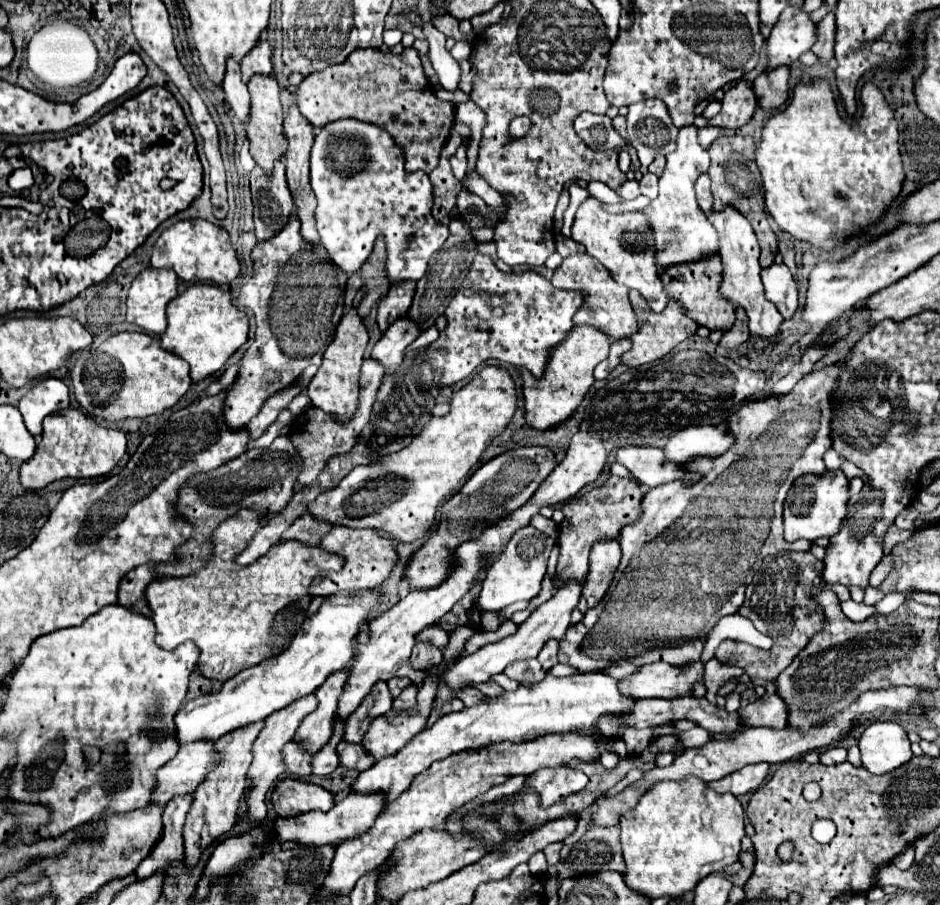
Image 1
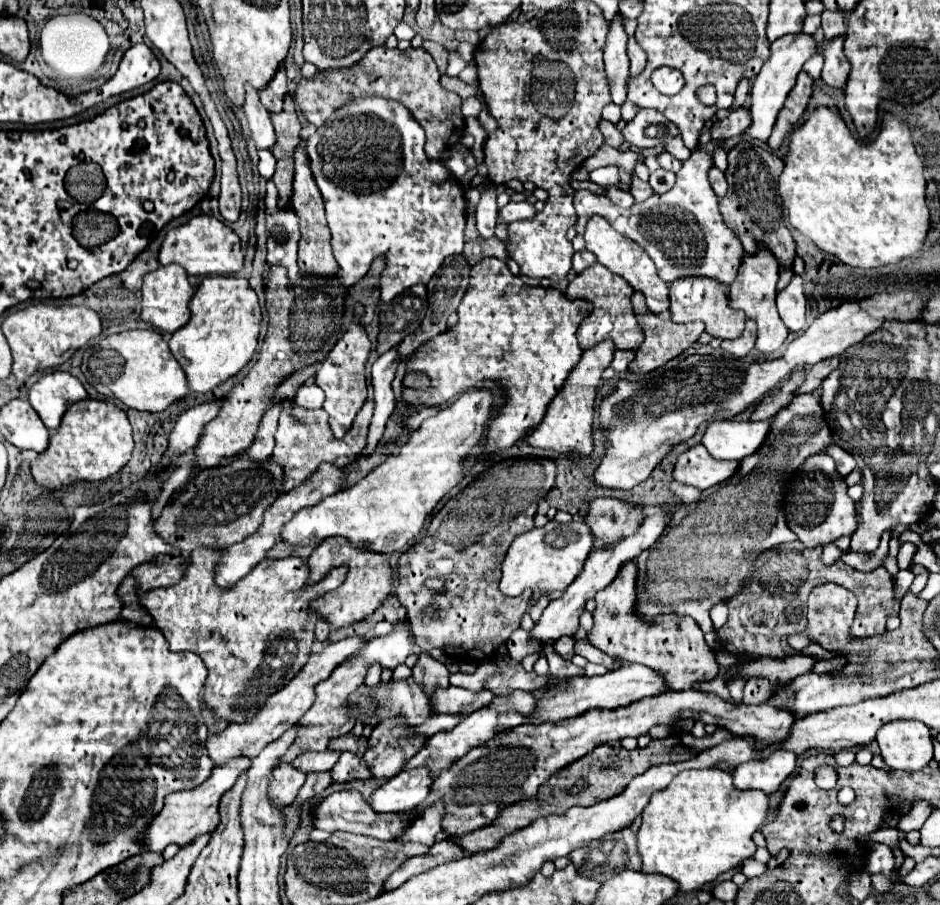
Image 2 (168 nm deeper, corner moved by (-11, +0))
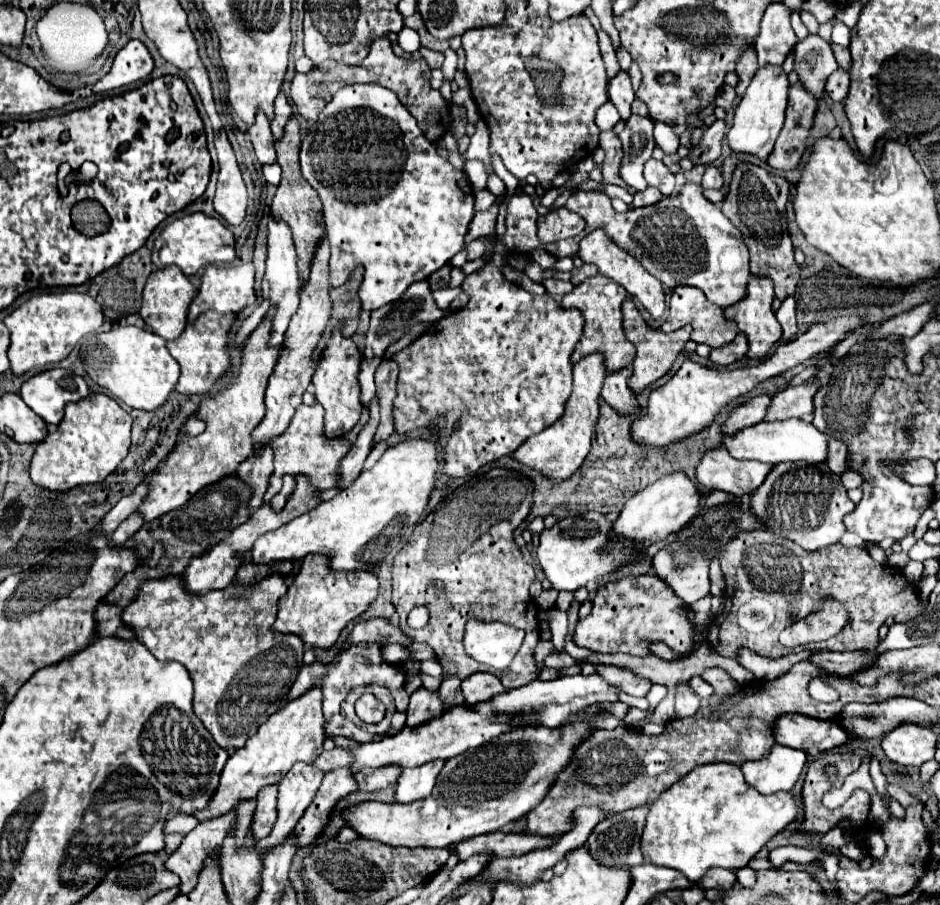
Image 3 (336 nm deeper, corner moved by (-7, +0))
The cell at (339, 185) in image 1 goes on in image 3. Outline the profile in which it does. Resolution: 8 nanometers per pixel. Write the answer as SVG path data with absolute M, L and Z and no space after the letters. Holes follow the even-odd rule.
M366 83L366 85L346 85L342 87L332 101L322 109L318 119L312 123L310 133L302 139L302 151L300 151L300 165L302 165L302 175L304 179L318 191L322 205L324 205L324 221L326 221L326 235L330 241L330 285L340 287L348 281L350 273L362 265L364 267L364 281L358 289L358 297L362 303L362 309L374 311L386 303L394 303L402 297L402 293L416 281L428 279L434 271L444 267L458 251L464 249L464 237L468 233L468 225L474 217L474 191L470 187L470 181L462 169L456 169L446 157L438 155L436 145L428 141L418 127L416 119L410 115L410 111L398 101L396 93L376 85L376 83Z

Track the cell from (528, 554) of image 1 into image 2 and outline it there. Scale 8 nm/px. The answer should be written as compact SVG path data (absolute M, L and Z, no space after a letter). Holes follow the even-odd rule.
M550 521L544 527L534 527L532 531L516 537L514 543L510 545L508 555L502 561L500 591L508 597L518 597L526 589L564 591L582 571L590 549L592 549L592 535L582 521L572 521L566 525Z

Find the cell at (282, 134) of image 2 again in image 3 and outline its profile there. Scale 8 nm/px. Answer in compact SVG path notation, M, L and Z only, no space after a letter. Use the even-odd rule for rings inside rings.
M292 117L286 131L284 131L284 137L280 141L276 141L276 155L278 155L276 161L282 167L282 181L280 181L278 191L274 195L272 215L274 215L274 219L288 223L288 227L292 229L292 239L294 239L296 255L298 255L298 273L300 273L302 283L306 283L312 255L314 255L320 239L324 237L324 219L322 219L320 197L316 195L316 191L312 187L308 187L306 179L300 173L298 151L300 151L300 127L298 127L296 117Z

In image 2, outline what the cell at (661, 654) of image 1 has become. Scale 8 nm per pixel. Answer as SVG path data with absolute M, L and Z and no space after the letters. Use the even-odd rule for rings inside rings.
M628 561L614 583L596 593L596 611L594 611L594 627L588 635L588 641L600 651L618 657L622 661L642 663L664 671L668 675L670 689L682 691L692 689L694 683L712 681L718 673L716 655L704 641L702 629L696 625L692 617L678 615L660 615L652 623L646 623L632 615L634 607L634 583L636 583L636 565Z

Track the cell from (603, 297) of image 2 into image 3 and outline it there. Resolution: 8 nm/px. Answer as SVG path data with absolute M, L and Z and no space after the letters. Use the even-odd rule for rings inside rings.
M602 275L588 277L584 283L576 285L572 293L562 297L562 307L564 309L578 309L586 321L584 335L572 353L572 363L578 363L580 359L584 359L586 355L592 355L592 353L600 353L604 357L606 373L620 371L632 363L636 349L632 347L632 343L628 343L628 339L624 339L622 311L620 311L620 305L624 299L626 299L624 289L618 283L614 283L612 279L602 277Z

